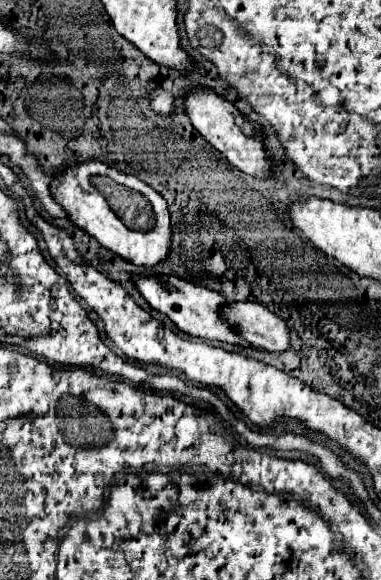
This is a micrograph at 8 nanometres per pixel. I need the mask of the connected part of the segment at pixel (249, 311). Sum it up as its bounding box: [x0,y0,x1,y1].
[221,302,291,352]

